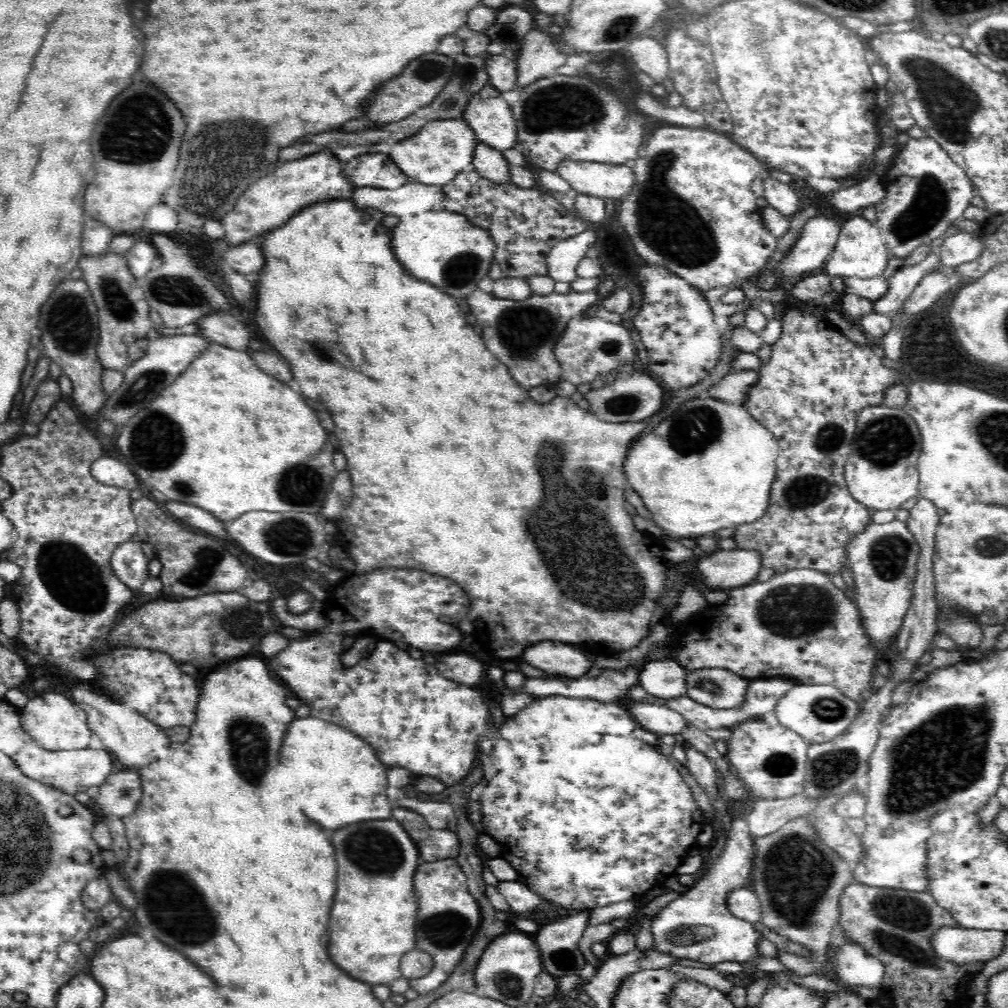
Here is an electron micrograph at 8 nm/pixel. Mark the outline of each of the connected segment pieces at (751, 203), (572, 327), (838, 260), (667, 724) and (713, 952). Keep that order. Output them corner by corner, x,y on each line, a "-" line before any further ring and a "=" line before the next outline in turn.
660,123
648,138
640,157
636,158
632,170
636,182
622,198
624,202
620,204
618,218
630,234
636,252
651,266
662,266
700,290
720,286
731,289
758,276
776,253
778,237
774,237
762,223
762,208
756,204
757,196
750,189
754,179
764,177
768,168
724,133
710,128
=
590,315
589,317
580,316
568,322
566,330
562,332
562,336
554,346
554,356
560,363
562,380
578,386
592,383
598,376
612,374
614,370
618,372
620,366
632,364
636,360
637,352
628,328
620,323
604,321
=
854,216
854,218
848,219
841,224
840,236
838,236
835,250
824,264
823,270
831,277
874,278
874,276
883,274
891,257
890,252
880,227
863,216
=
636,702
628,711
638,726
658,736
681,734
690,725
684,716
666,705
=
732,821
726,840
723,851
708,873
656,912
650,932
654,939
653,946
660,953
697,960
709,966
724,962
752,962
760,956
757,944
764,937
752,924
734,916
726,904
727,894
732,889
751,886
754,837
749,834
748,821

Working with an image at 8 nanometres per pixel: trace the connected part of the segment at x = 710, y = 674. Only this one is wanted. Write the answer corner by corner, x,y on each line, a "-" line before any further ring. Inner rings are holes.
725,668
686,671
686,694
710,708
737,709
744,700
749,680

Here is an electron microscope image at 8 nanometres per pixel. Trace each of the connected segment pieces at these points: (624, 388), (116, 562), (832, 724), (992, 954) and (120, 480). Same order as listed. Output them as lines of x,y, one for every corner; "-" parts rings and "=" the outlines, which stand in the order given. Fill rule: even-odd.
634,370
625,378
616,378
612,384
605,384
597,390
590,390
585,396
590,412
606,422
647,421
648,416
656,414
662,406
662,389
650,375
=
123,542
116,546
111,556
111,567
115,576
130,589
141,589
150,574
149,558
142,551
142,542
=
795,684
774,708
780,725
804,737
808,743
822,744
842,734
860,714
860,704
829,684
=
946,926
932,937
932,949
938,957
956,965
984,965
1004,953
1006,938
1006,932
998,930
=
112,456
98,458
98,461
92,465
91,474
101,484
113,485
129,491
138,488
140,484
130,465

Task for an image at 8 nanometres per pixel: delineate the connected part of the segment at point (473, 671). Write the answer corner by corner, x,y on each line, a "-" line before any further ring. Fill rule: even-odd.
448,654
442,656
435,666
442,676
454,681
473,686
484,676
482,660
471,654

